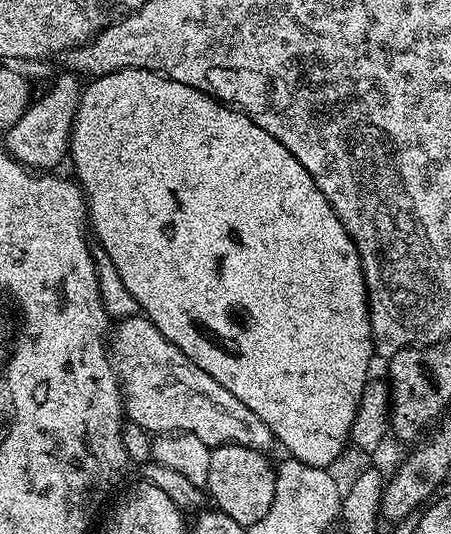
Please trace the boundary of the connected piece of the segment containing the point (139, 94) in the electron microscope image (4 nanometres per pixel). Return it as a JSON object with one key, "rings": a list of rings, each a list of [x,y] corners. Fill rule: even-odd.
{"rings":[[[119,70],[91,79],[83,87],[72,125],[71,162],[76,169],[75,181],[80,183],[84,192],[91,233],[94,238],[96,233],[98,246],[110,256],[126,291],[137,300],[139,313],[149,318],[174,348],[198,364],[206,376],[214,376],[230,396],[238,396],[238,400],[242,400],[242,404],[246,404],[246,408],[270,428],[273,439],[279,445],[281,442],[291,457],[302,464],[331,467],[331,462],[343,452],[344,445],[349,445],[354,412],[358,412],[362,388],[370,377],[368,369],[374,359],[374,347],[368,319],[368,289],[358,248],[354,248],[354,240],[350,240],[334,208],[330,208],[330,200],[326,200],[318,184],[314,184],[314,176],[310,176],[310,172],[306,172],[306,168],[302,168],[295,156],[277,138],[270,136],[266,128],[258,128],[243,110],[217,102],[211,94],[178,84],[178,80],[165,78],[154,70]]]}

